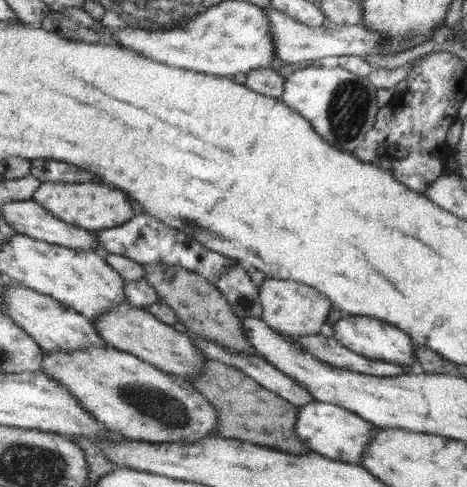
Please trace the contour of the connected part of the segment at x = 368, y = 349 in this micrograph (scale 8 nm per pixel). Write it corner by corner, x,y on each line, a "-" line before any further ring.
350,315
348,318
339,319
332,328
335,339
353,352
361,353
361,356
414,368
417,346
414,346
413,337
394,324
377,317

